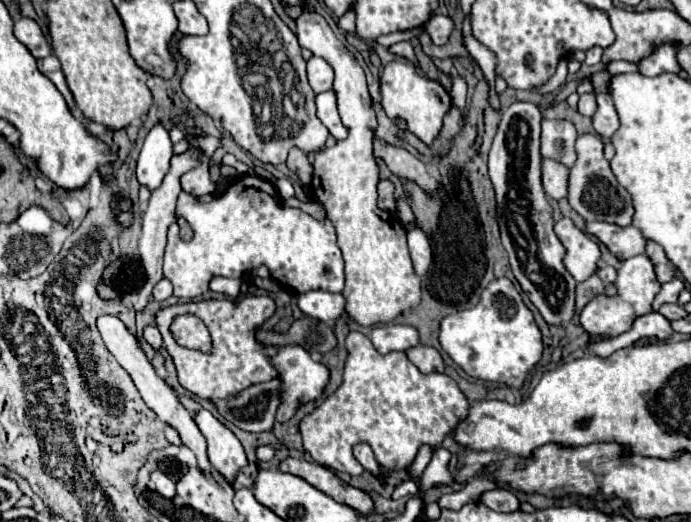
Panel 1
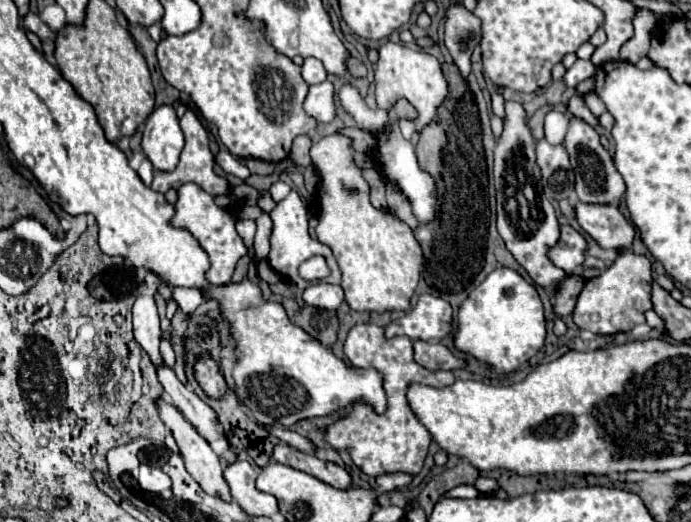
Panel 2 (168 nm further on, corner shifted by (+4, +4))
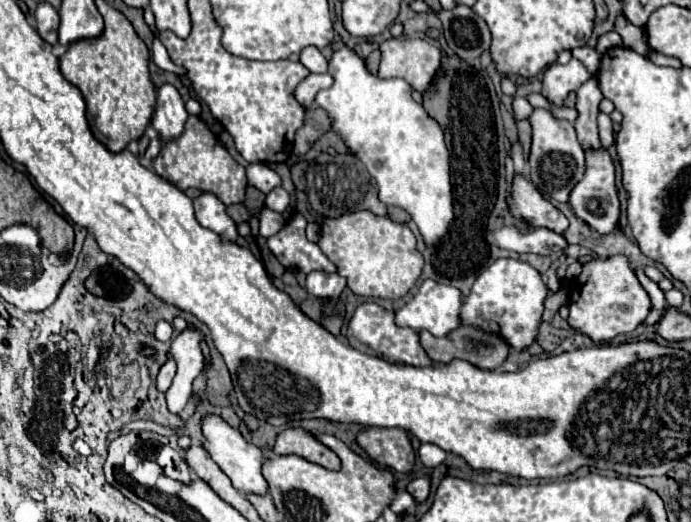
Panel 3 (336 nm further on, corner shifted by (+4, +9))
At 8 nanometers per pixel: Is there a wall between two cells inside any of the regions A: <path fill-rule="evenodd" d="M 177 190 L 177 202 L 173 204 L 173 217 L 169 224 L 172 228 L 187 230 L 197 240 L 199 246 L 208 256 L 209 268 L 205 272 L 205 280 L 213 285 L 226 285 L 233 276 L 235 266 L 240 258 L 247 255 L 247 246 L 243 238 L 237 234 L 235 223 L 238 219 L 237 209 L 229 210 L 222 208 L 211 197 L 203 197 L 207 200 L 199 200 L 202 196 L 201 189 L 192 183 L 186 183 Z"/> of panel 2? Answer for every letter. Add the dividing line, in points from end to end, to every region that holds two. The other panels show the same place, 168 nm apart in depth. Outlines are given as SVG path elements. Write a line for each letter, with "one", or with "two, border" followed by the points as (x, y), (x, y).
A: one

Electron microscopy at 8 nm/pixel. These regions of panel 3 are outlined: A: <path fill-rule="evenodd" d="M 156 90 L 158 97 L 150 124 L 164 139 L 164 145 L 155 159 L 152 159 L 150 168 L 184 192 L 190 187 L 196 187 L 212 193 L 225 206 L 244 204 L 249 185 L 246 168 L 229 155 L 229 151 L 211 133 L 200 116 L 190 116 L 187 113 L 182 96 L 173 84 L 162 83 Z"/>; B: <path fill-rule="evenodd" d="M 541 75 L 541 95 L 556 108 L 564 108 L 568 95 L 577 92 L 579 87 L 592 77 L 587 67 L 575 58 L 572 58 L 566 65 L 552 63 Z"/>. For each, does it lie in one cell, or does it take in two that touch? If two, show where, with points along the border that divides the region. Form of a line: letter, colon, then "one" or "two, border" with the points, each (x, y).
A: two, border (190, 116), (183, 124), (183, 130), (174, 138), (164, 142)
B: one

